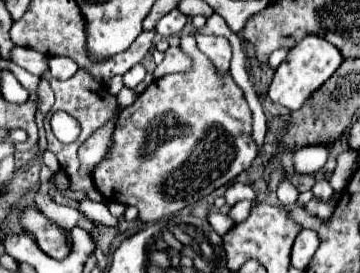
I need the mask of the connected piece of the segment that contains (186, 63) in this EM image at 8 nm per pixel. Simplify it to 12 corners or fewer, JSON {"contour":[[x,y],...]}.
{"contour":[[179,46],[165,52],[153,78],[185,72],[191,58]]}

